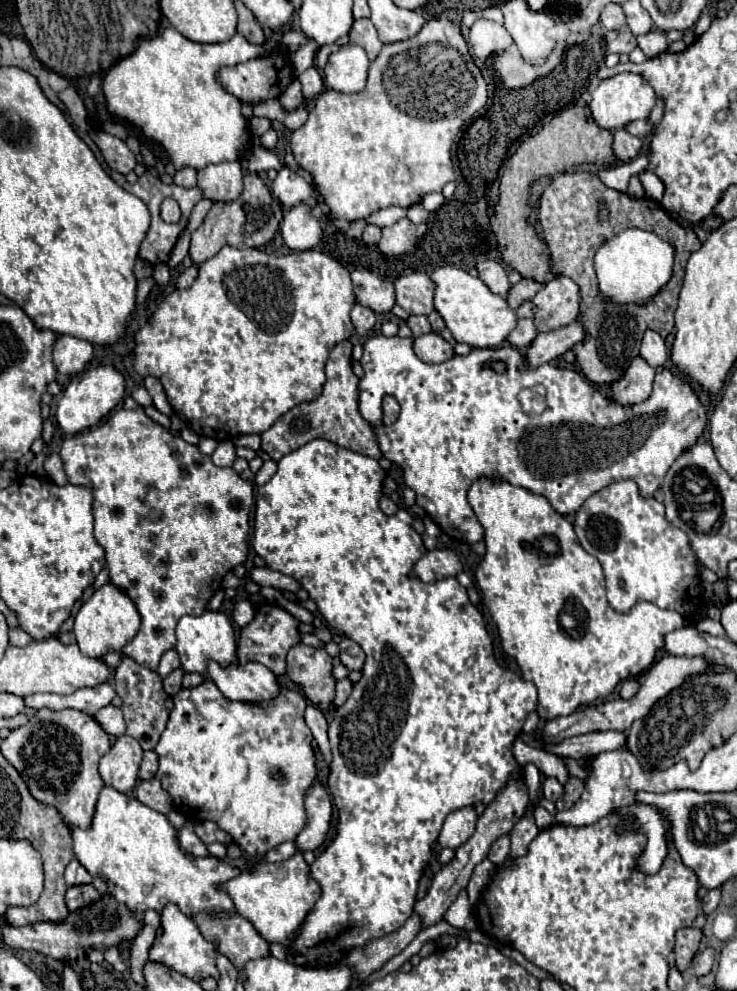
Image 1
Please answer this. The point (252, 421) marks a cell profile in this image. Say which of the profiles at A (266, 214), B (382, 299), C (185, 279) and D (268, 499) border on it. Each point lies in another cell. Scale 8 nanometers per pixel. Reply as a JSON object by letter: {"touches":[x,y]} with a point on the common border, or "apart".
{"A":{"touches":[230,246]},"B":{"touches":[353,291]},"C":{"touches":[191,283]},"D":"apart"}

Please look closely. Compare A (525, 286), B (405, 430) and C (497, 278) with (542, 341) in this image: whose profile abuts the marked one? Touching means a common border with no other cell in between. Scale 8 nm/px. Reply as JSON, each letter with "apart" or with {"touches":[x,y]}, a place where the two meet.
{"A":"apart","B":{"touches":[534,366]},"C":"apart"}

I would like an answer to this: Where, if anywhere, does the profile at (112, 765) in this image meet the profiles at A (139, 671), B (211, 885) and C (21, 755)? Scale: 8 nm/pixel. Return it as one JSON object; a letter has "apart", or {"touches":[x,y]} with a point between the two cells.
{"A":{"touches":[135,740]},"B":{"touches":[117,790]},"C":{"touches":[100,760]}}

